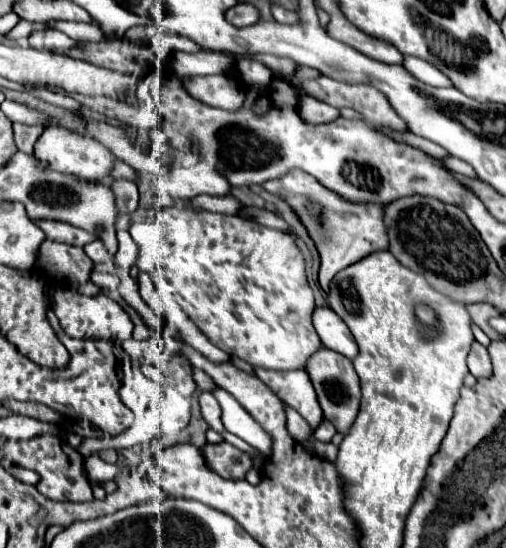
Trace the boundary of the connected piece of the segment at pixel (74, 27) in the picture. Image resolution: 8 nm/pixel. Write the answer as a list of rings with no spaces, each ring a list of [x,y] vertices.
[[[52,21],[54,29],[66,33],[70,39],[80,43],[100,43],[108,37],[102,33],[102,29],[96,23],[76,23],[76,21]]]

